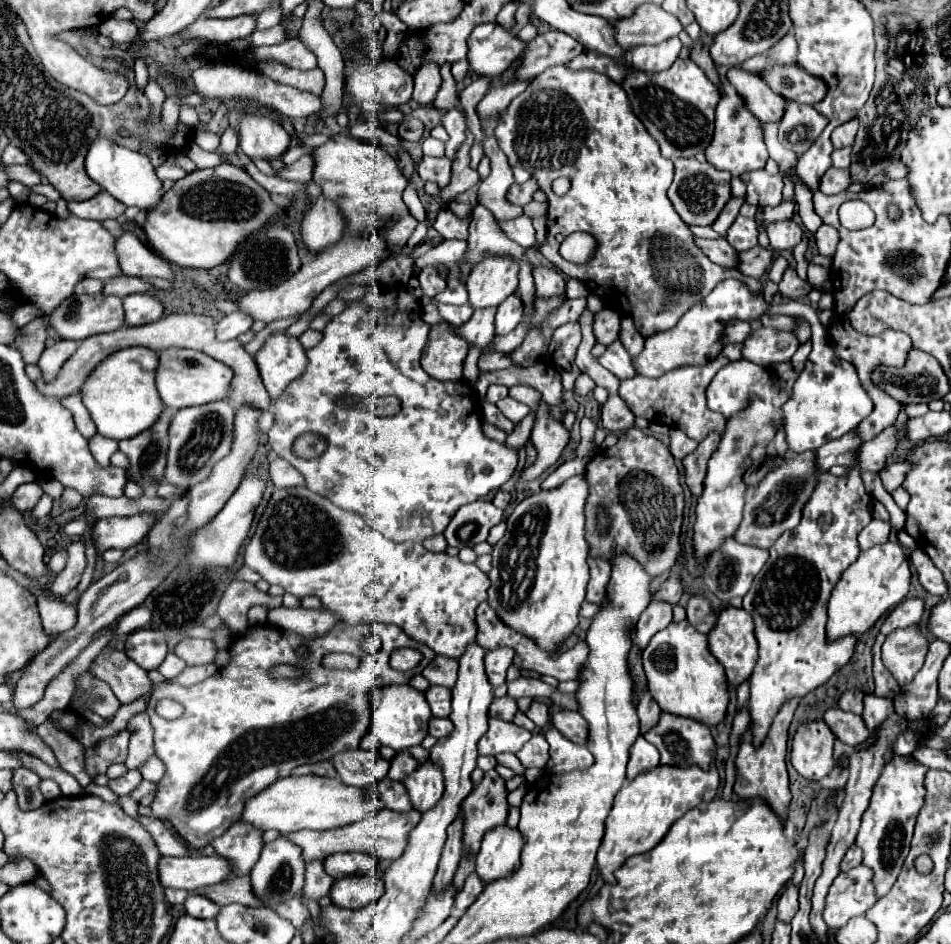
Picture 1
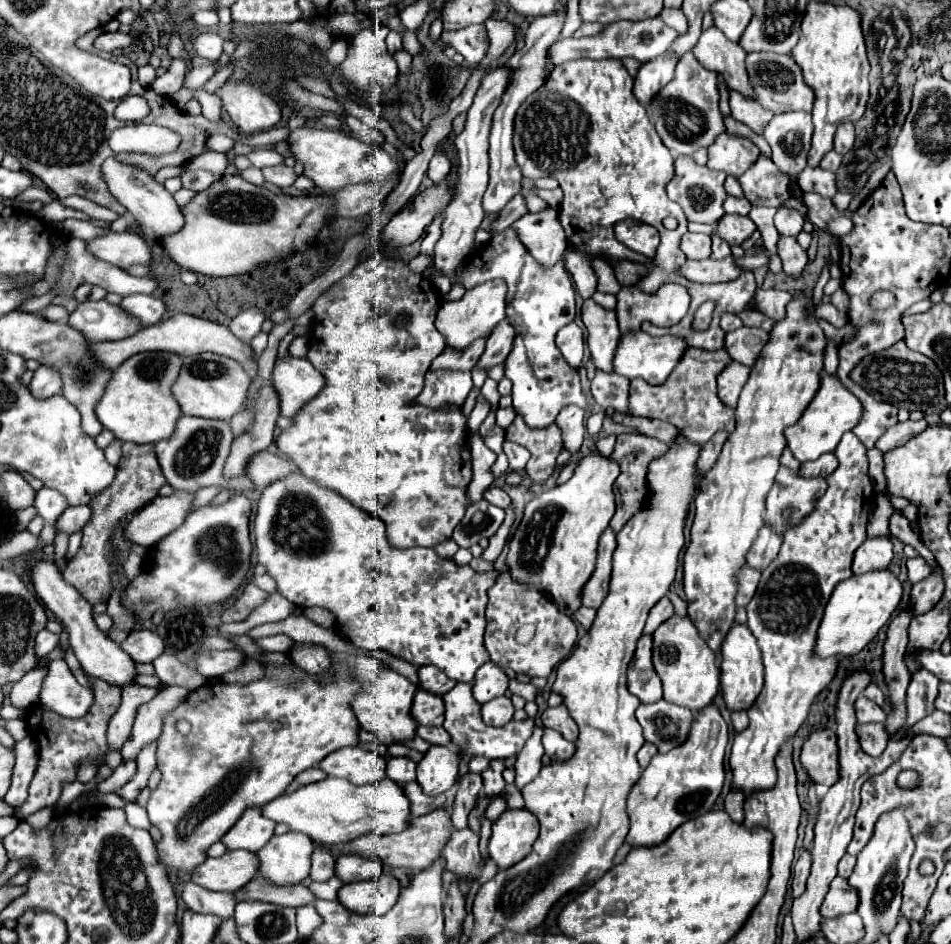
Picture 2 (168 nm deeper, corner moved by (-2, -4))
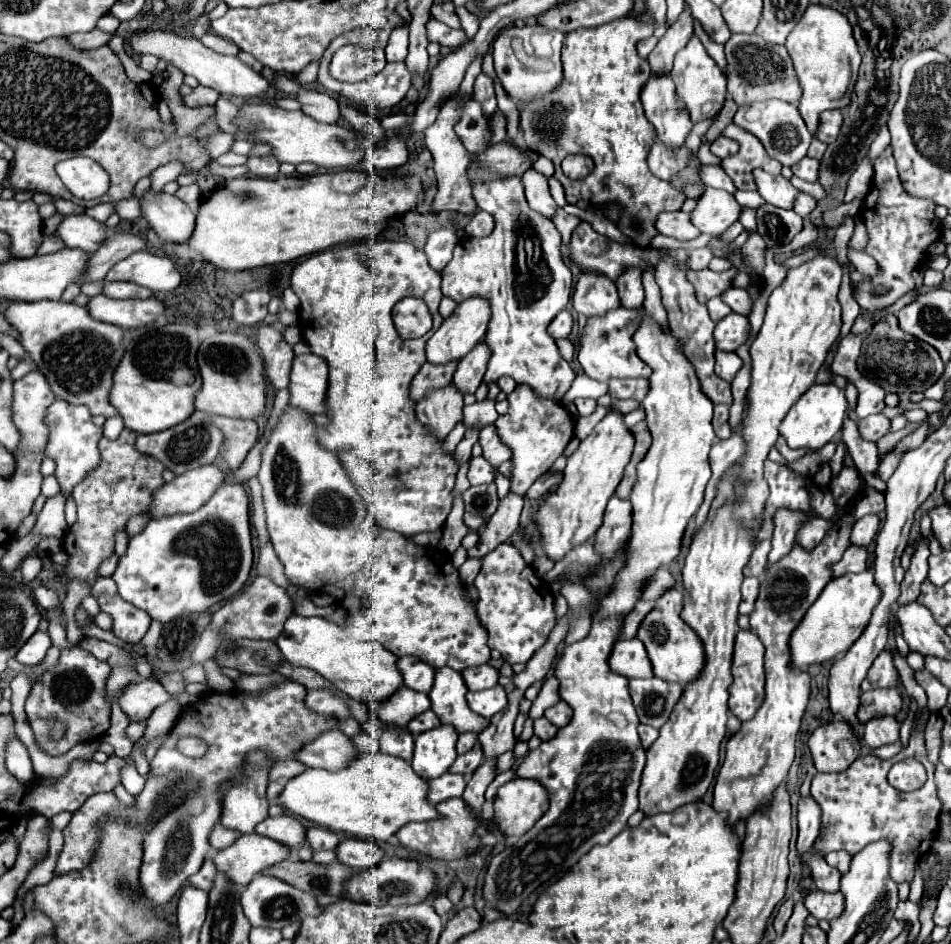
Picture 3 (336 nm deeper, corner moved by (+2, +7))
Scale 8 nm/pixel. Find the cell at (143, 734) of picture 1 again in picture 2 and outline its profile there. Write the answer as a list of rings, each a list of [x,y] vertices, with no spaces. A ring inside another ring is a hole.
[[[168,686],[168,688],[162,688],[150,702],[142,704],[136,710],[132,734],[122,746],[122,758],[124,760],[136,758],[136,754],[142,750],[142,746],[158,740],[166,714],[170,714],[170,710],[174,710],[174,706],[184,702],[186,696],[188,696],[186,688]]]

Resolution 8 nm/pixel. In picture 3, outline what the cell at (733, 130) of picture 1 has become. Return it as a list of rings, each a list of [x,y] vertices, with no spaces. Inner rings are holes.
[[[720,135],[712,145],[710,145],[710,151],[716,155],[716,157],[720,157],[720,159],[724,159],[724,157],[728,157],[728,155],[734,155],[734,153],[738,153],[738,141],[734,141],[734,139],[730,139],[730,137],[724,137],[724,135]]]

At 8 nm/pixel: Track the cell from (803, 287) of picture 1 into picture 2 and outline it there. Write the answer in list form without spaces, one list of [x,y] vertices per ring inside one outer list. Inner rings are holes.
[[[782,236],[778,238],[776,248],[778,248],[778,256],[782,258],[784,272],[790,276],[798,276],[808,262],[806,250],[796,242],[796,238],[782,238]]]

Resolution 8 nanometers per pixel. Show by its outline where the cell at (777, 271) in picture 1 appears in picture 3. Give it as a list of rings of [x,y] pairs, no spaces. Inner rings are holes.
[[[736,191],[736,201],[742,205],[742,207],[750,207],[750,209],[758,209],[758,205],[766,205],[766,201],[756,193],[756,191]]]

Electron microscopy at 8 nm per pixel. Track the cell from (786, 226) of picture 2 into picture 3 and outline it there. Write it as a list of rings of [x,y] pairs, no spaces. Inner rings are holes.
[[[754,171],[754,179],[758,183],[758,193],[766,199],[766,203],[780,207],[780,209],[792,209],[798,189],[786,181],[782,175],[774,177],[764,171]]]

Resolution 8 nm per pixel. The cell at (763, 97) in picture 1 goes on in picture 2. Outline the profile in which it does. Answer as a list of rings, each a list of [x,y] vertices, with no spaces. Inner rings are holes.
[[[710,26],[702,32],[692,52],[704,68],[718,72],[732,90],[738,90],[750,100],[754,100],[754,90],[750,88],[750,80],[744,66],[746,52],[740,44],[730,42],[716,26]]]

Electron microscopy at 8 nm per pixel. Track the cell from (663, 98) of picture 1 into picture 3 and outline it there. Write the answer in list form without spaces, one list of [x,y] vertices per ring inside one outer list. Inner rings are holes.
[[[692,37],[686,43],[686,47],[676,53],[670,75],[676,83],[676,95],[686,105],[686,111],[688,111],[692,123],[710,119],[722,109],[722,103],[726,97],[726,77],[720,73],[716,63],[710,59],[710,55],[706,53],[706,49],[698,37]]]

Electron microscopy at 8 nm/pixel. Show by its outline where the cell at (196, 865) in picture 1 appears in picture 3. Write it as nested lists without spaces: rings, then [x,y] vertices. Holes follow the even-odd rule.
[[[240,835],[230,847],[216,851],[210,861],[234,885],[246,885],[266,867],[288,859],[290,851],[262,835]]]

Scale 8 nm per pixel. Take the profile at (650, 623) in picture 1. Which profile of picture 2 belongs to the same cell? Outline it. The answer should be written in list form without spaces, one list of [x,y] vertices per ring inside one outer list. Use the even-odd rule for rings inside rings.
[[[642,636],[634,660],[628,666],[628,690],[644,704],[658,702],[662,698],[662,684],[652,666],[652,636]]]

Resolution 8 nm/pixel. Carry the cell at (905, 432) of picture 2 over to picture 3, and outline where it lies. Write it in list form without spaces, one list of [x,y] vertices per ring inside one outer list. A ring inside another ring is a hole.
[[[870,415],[866,419],[862,419],[858,423],[860,427],[860,435],[866,439],[866,441],[878,441],[882,439],[888,431],[890,431],[890,419],[884,417],[884,415]]]

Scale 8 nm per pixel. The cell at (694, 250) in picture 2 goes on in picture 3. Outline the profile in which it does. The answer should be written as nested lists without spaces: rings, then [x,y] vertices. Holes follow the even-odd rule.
[[[676,211],[676,213],[662,213],[656,219],[656,229],[662,235],[670,235],[678,241],[690,241],[696,239],[700,235],[700,231],[696,231],[696,227],[690,221],[690,215],[684,211]]]

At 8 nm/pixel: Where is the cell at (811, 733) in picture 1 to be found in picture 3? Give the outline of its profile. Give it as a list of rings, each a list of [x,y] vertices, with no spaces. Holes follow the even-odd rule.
[[[830,721],[812,731],[808,739],[814,767],[822,773],[840,773],[860,757],[860,743],[844,721]]]

